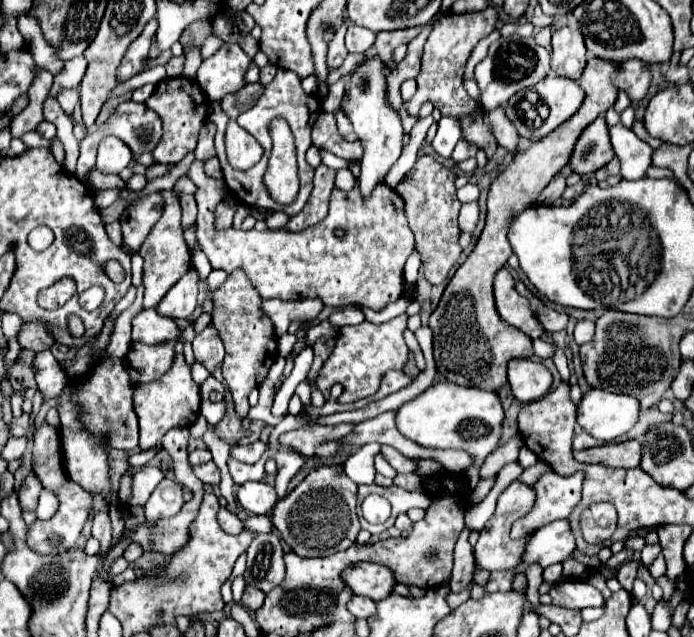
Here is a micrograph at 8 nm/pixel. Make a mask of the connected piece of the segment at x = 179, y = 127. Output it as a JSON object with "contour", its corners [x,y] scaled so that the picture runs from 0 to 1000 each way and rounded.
{"contour":[[[252,121],[252,124],[232,127],[223,137],[220,149],[209,159],[209,165],[215,171],[220,171],[235,190],[235,212],[232,212],[226,231],[220,234],[220,250],[226,256],[238,256],[238,259],[258,256],[267,246],[267,240],[281,234],[287,203],[298,187],[301,159],[298,159],[295,146],[290,143],[290,137],[281,127],[275,127],[269,121]]]}

